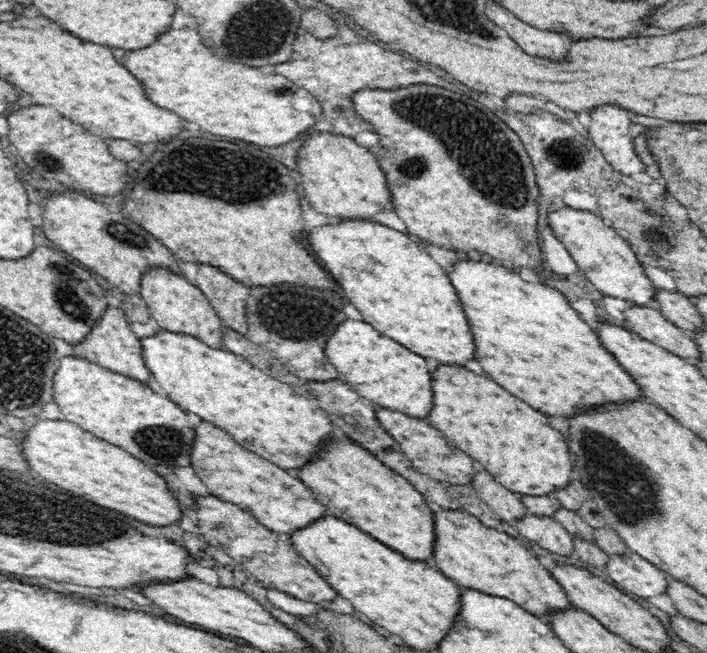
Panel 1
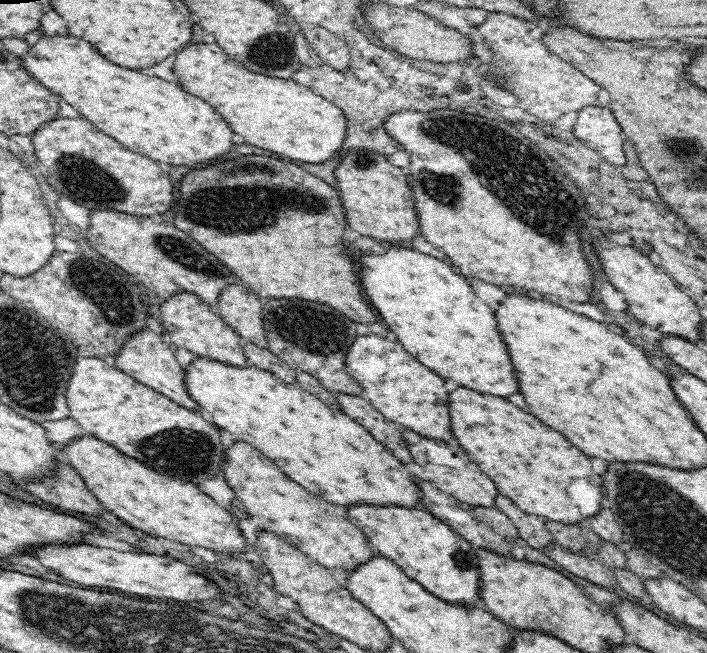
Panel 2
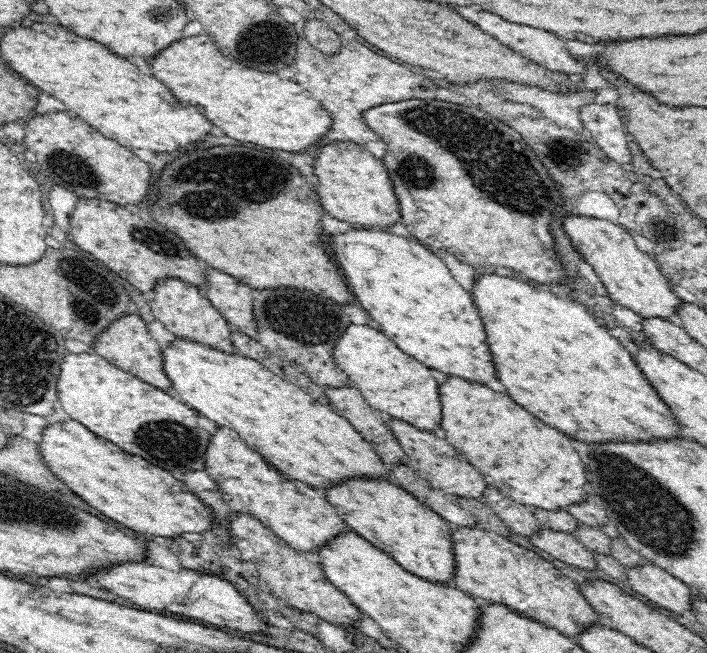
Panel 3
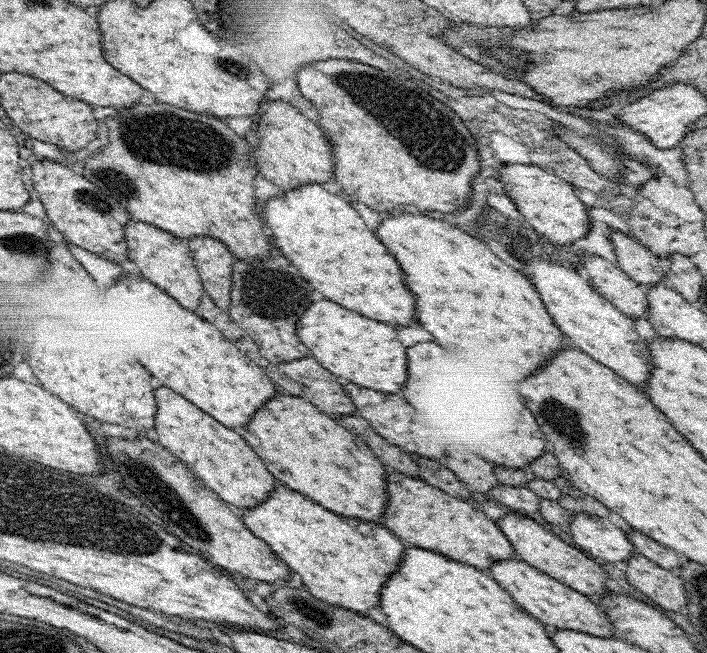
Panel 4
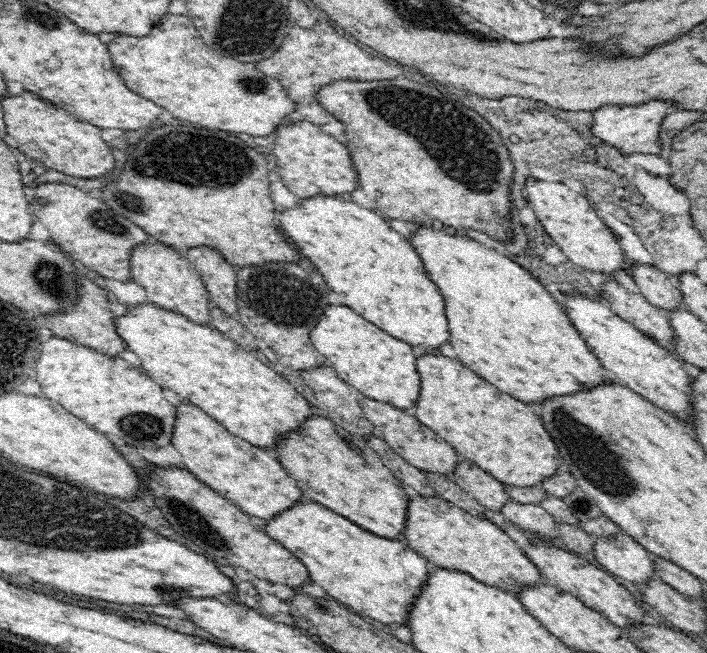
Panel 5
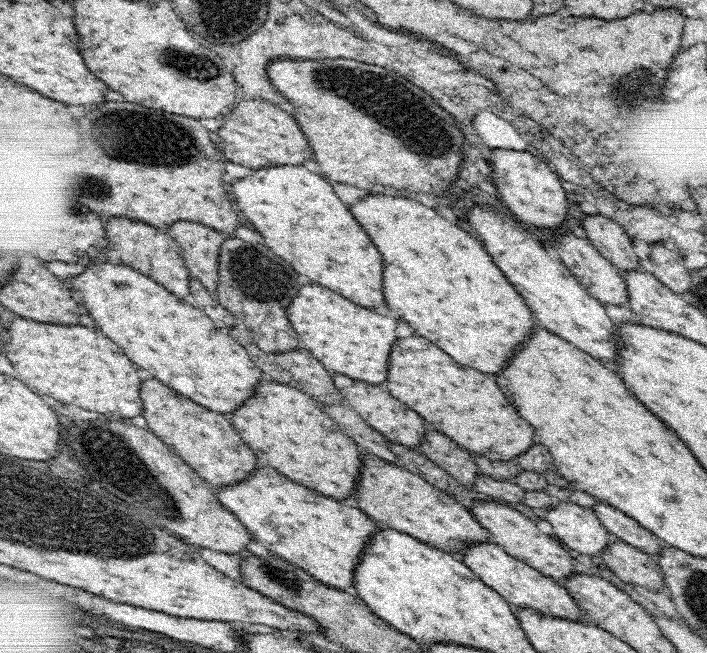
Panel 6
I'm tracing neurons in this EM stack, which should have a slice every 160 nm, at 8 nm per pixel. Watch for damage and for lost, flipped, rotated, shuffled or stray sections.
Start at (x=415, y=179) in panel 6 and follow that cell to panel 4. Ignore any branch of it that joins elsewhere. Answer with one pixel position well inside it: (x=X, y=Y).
(x=389, y=142)

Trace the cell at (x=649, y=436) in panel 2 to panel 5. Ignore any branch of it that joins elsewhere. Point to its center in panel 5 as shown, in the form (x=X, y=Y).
(x=505, y=326)

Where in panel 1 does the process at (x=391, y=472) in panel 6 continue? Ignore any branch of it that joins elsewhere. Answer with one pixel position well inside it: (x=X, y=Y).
(x=485, y=560)

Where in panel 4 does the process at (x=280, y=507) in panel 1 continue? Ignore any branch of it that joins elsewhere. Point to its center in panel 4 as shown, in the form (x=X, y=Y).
(x=223, y=459)

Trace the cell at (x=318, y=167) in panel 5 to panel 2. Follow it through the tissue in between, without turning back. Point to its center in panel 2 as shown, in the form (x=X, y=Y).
(x=379, y=201)

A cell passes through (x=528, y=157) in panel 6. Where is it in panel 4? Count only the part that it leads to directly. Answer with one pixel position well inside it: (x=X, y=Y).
(x=552, y=208)

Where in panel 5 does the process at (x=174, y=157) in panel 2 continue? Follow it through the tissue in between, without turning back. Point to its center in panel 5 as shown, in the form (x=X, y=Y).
(x=27, y=43)

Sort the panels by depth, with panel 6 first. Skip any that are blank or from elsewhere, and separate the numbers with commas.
6, 4, 5, 1, 3, 2

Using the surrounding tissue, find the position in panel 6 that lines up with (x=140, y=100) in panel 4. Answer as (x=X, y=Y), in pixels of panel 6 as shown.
(x=133, y=110)

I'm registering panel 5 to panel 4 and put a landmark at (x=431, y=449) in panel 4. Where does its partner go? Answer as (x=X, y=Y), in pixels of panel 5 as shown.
(x=425, y=452)

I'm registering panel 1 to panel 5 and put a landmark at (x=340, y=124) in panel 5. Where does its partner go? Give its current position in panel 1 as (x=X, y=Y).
(x=350, y=124)

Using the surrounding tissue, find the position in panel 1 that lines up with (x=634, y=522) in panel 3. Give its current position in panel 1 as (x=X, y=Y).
(x=630, y=522)

